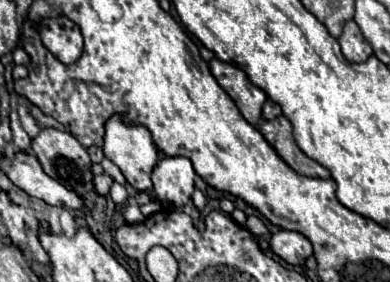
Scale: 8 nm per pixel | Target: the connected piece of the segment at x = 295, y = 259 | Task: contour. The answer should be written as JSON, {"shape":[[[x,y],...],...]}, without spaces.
{"shape":[[[280,229],[270,239],[272,251],[290,265],[304,265],[304,261],[314,253],[312,243],[298,231]]]}

